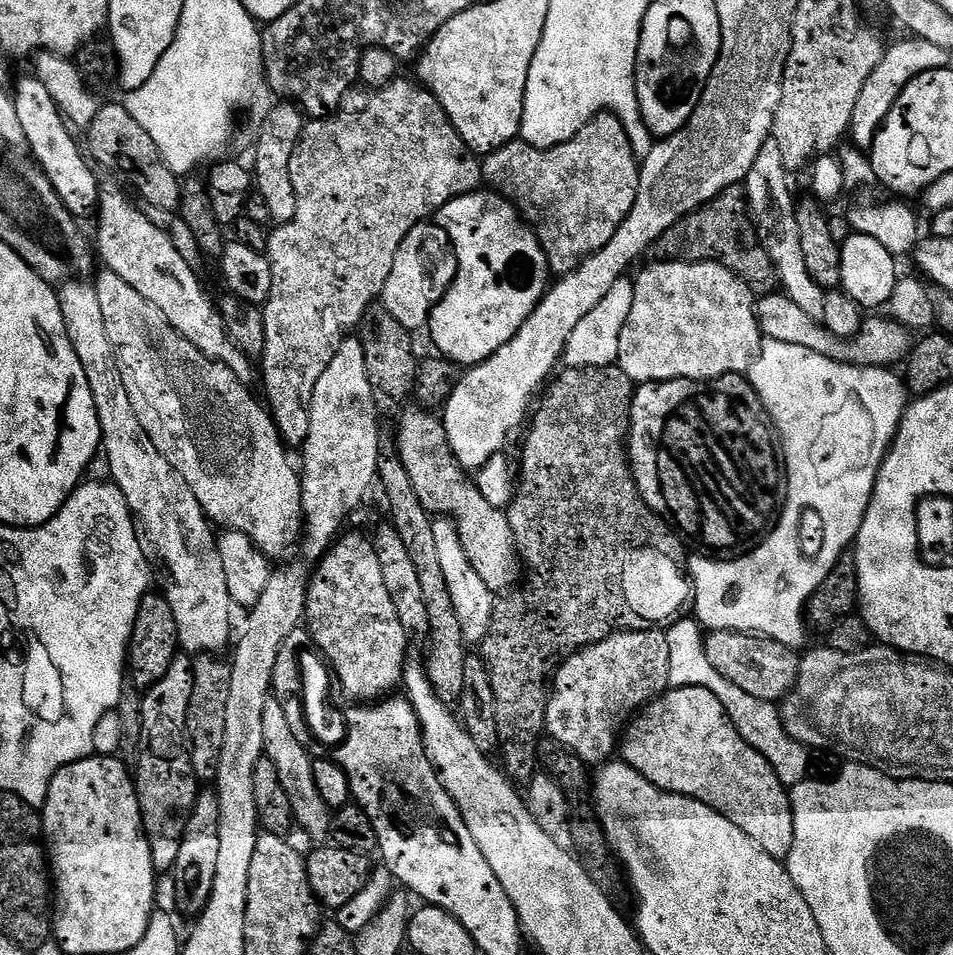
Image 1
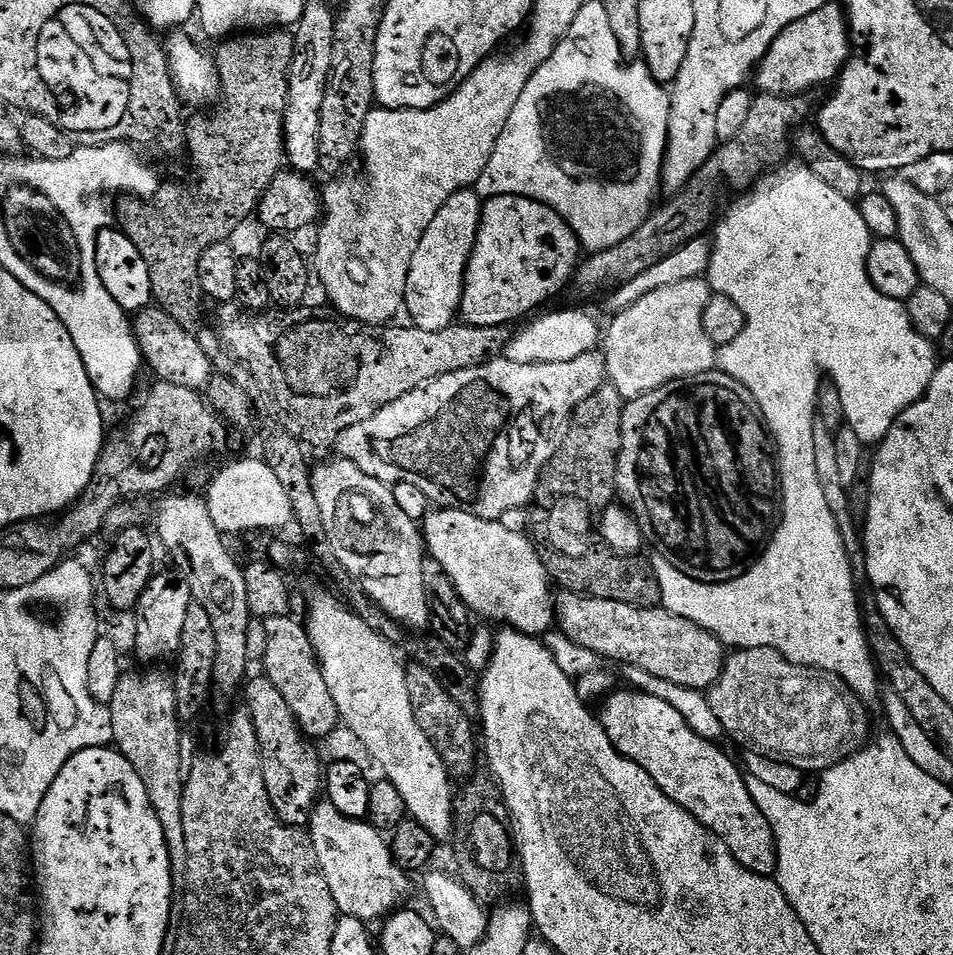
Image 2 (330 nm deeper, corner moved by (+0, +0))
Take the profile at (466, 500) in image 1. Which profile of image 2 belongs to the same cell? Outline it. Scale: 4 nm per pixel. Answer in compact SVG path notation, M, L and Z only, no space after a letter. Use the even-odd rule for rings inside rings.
M567 590L561 591L560 596L557 595L554 600L554 607L556 610L556 624L559 631L563 632L566 638L570 638L573 644L582 646L586 650L593 652L601 661L613 660L619 666L627 666L629 668L637 668L646 674L650 674L654 678L664 681L666 684L677 684L683 688L691 688L693 690L707 690L712 685L718 682L718 678L724 672L724 662L726 659L726 644L721 640L719 635L715 632L707 632L702 626L698 626L694 622L690 622L690 618L682 618L678 614L674 614L670 610L666 610L663 606L655 608L641 608L635 604L623 604L617 600L607 600L606 598L598 598L597 596L585 596L582 592L570 592Z

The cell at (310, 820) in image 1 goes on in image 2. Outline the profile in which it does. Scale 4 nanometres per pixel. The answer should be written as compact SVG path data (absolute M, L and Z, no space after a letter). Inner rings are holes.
M320 802L312 810L312 819L308 821L306 831L312 837L314 854L318 858L322 874L326 878L326 886L330 886L330 894L334 894L337 913L353 916L357 922L376 919L379 921L381 918L387 917L399 905L396 904L399 900L407 898L409 873L396 865L389 841L371 824L364 820L346 818L342 814L338 814L338 810L334 810L332 804Z

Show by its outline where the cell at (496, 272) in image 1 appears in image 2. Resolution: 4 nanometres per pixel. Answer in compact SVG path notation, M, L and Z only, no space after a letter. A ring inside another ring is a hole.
M494 196L485 199L476 245L464 275L464 293L459 311L463 323L474 326L508 326L513 323L511 320L516 320L527 312L535 313L539 304L558 295L567 284L569 287L581 252L580 242L572 233L572 228L553 208L525 196Z

